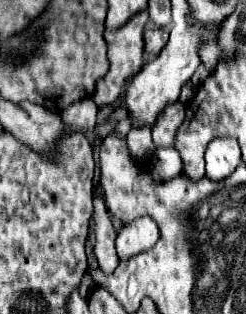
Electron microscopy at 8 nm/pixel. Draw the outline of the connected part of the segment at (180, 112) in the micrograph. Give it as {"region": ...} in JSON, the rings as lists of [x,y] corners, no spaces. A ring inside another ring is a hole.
{"region":[[[177,101],[165,109],[165,113],[159,117],[157,125],[153,127],[155,147],[173,147],[175,133],[179,129],[179,125],[183,123],[183,117],[185,117],[185,105],[181,101]],[[159,133],[161,133],[161,141],[157,141]]]}

